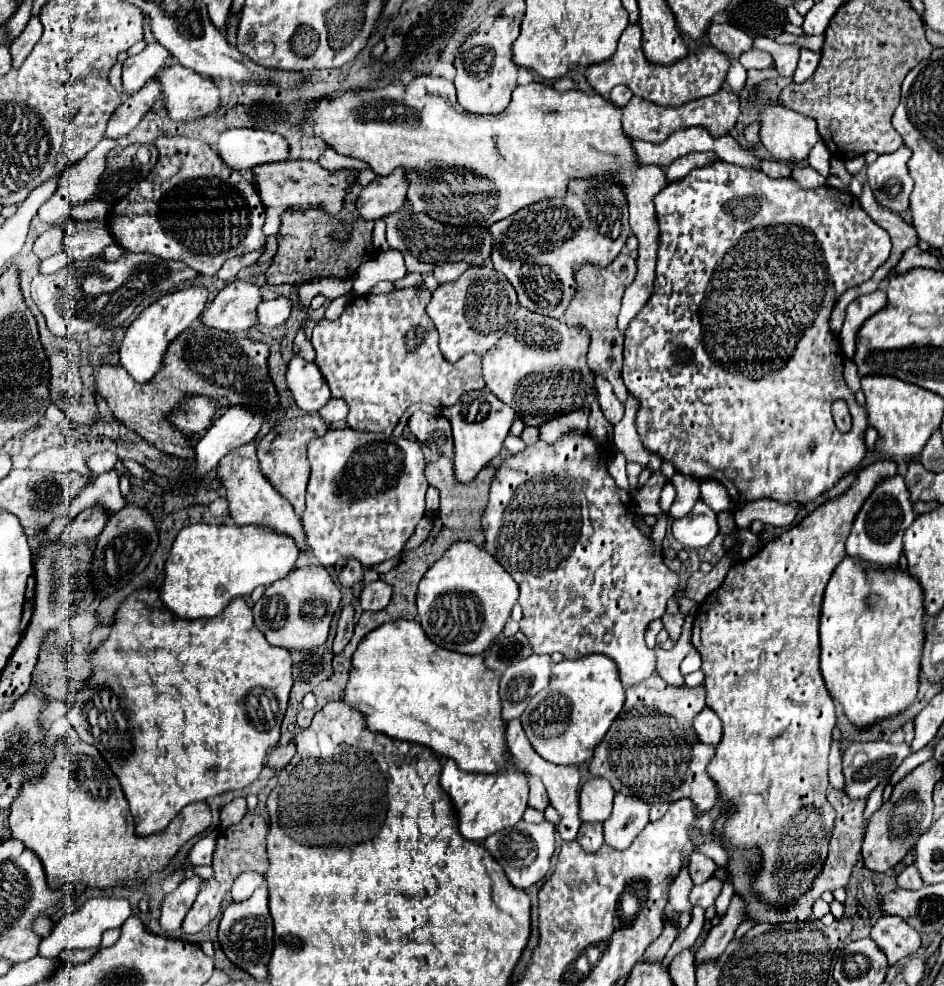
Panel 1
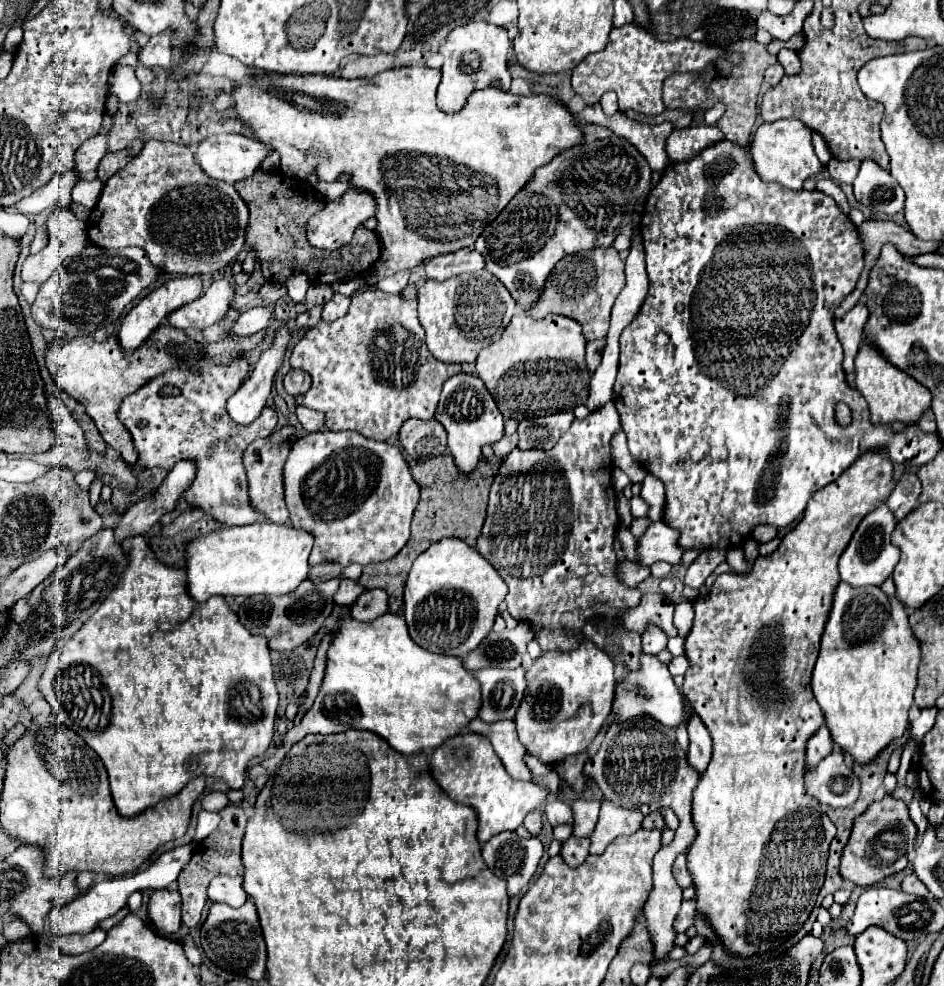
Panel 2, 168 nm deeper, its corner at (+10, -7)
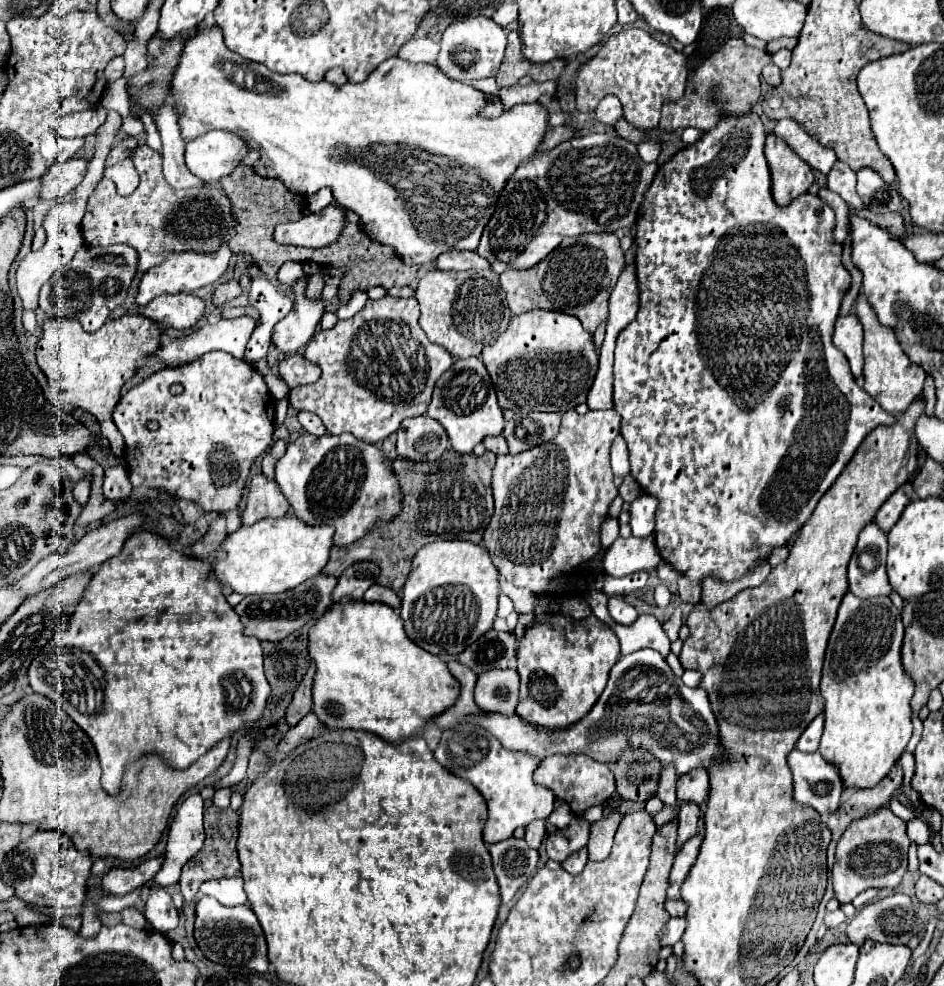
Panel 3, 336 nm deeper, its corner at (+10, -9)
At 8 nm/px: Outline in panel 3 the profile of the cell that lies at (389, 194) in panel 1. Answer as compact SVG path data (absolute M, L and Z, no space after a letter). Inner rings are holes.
M331 204L323 208L319 214L305 214L297 222L277 224L273 238L281 244L321 248L335 242L343 230L343 208Z

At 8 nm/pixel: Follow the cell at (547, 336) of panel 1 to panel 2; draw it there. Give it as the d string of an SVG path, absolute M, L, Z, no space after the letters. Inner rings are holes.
M515 314L503 336L479 352L477 376L497 402L505 418L525 420L551 412L575 410L587 402L589 372L583 372L583 332L581 326L565 316L547 316L543 320Z

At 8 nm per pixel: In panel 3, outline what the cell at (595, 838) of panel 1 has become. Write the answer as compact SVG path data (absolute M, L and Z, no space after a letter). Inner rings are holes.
M579 850L575 854L571 854L565 862L561 862L561 866L569 872L569 874L579 874L583 870L583 866L587 864L587 850Z

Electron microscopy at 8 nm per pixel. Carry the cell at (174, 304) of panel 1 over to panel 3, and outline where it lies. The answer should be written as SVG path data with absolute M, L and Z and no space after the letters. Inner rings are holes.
M227 244L219 246L219 250L215 254L195 254L195 252L181 252L181 254L167 254L167 258L147 270L143 276L141 276L141 284L139 284L139 294L137 294L137 300L135 300L135 306L143 306L147 302L151 302L153 298L161 296L161 294L179 294L179 292L193 292L205 284L211 284L215 280L219 280L227 266L229 266L229 260L231 260L233 252L229 250Z

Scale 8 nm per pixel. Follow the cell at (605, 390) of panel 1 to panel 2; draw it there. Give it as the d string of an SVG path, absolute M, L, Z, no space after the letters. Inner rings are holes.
M593 340L591 344L587 344L587 356L585 356L585 362L587 362L587 370L593 374L595 368L601 364L601 352L605 348L605 340Z

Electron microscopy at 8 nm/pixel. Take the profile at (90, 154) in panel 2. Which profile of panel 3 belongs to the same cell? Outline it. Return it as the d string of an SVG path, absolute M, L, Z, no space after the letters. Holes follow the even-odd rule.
M71 158L63 164L51 166L47 174L43 174L43 180L39 184L39 200L53 200L67 196L81 180L87 170L87 162L81 158Z

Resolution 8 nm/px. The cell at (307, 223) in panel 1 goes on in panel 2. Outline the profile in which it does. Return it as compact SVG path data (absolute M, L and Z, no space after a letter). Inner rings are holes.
M257 170L251 178L235 184L237 192L249 206L249 226L247 226L247 244L257 248L257 260L261 262L263 276L271 284L285 284L295 272L303 272L311 282L333 284L351 276L363 274L379 258L379 240L377 236L359 226L351 244L341 250L327 252L307 244L307 218L319 212L325 204L315 196L315 188L303 180L283 176L283 172L263 172Z

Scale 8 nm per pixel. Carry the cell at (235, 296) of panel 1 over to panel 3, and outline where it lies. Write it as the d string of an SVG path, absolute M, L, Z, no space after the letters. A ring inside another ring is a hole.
M167 294L151 300L151 304L137 308L137 312L153 322L159 322L163 328L187 330L197 324L205 312L201 298L193 294Z

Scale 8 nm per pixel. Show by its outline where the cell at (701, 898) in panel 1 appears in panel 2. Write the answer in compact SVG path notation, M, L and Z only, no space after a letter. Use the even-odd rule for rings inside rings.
M683 900L681 910L675 918L675 932L685 932L689 926L693 926L697 916L697 908L695 908L695 900Z

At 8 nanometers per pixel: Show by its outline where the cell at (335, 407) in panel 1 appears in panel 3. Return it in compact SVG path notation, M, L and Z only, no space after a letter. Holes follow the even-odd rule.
M299 412L297 420L299 420L299 424L301 424L301 426L303 426L309 434L321 436L321 434L325 434L325 432L327 432L327 430L325 430L325 426L323 426L323 422L321 422L315 414L309 414L309 412Z

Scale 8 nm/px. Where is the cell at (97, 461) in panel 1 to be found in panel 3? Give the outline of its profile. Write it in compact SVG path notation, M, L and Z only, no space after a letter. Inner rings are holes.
M79 480L79 482L73 484L73 498L75 498L81 506L87 504L87 498L89 498L89 486L91 486L89 480Z

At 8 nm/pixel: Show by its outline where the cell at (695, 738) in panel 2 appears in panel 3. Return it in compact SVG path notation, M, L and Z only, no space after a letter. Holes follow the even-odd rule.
M691 770L677 780L677 800L699 804L701 808L707 804L709 790L709 774L705 770Z

